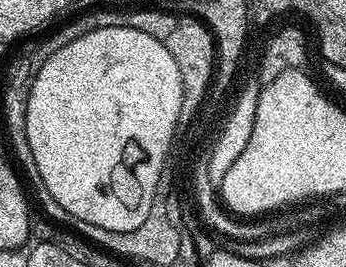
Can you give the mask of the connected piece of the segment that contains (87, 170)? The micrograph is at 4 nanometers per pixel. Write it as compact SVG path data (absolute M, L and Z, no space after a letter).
M111 26L110 28L96 28L79 38L75 42L67 42L55 54L43 62L39 74L33 79L31 94L27 98L27 146L31 146L32 167L37 168L37 176L40 187L46 188L75 219L83 222L91 222L91 226L103 226L103 230L115 230L126 232L143 226L144 212L149 209L149 195L151 186L157 181L157 167L159 156L164 155L165 147L171 146L176 130L176 124L180 119L181 95L183 86L179 78L179 66L175 66L175 58L167 50L164 40L151 38L151 34L143 34L143 30L127 30L123 26Z

